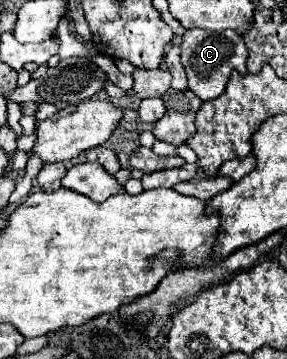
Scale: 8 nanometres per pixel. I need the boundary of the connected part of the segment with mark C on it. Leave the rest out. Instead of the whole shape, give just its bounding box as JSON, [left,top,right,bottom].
[181,30,247,102]

